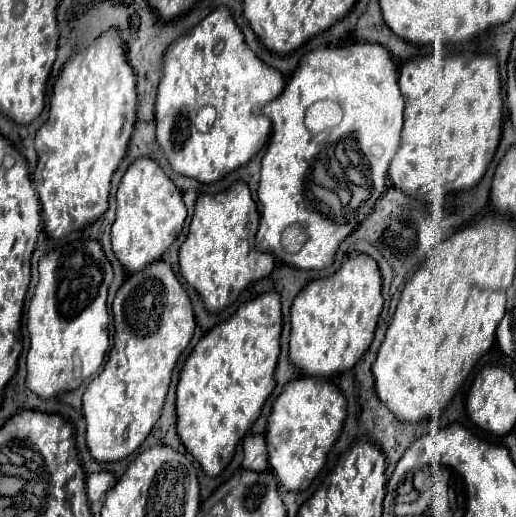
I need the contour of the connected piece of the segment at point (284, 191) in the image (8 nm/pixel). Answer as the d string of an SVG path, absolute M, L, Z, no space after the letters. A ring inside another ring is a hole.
M354 43L348 47L316 49L300 61L298 69L292 73L282 95L270 101L264 107L264 113L270 117L274 127L270 143L262 157L262 173L258 189L258 197L262 201L262 215L260 215L260 229L256 233L256 247L260 251L272 253L276 259L296 269L324 269L334 261L340 243L370 215L374 203L386 191L388 165L396 149L400 147L402 113L404 113L404 97L398 87L398 67L382 45ZM314 101L325 102L341 112L340 125L336 125L330 133L314 135L306 129L304 113ZM336 177L342 177L344 183L338 183ZM352 183L362 187L364 195L338 195L338 191L348 189ZM292 225L300 227L308 235L308 241L296 253L286 251L282 245L282 235Z

